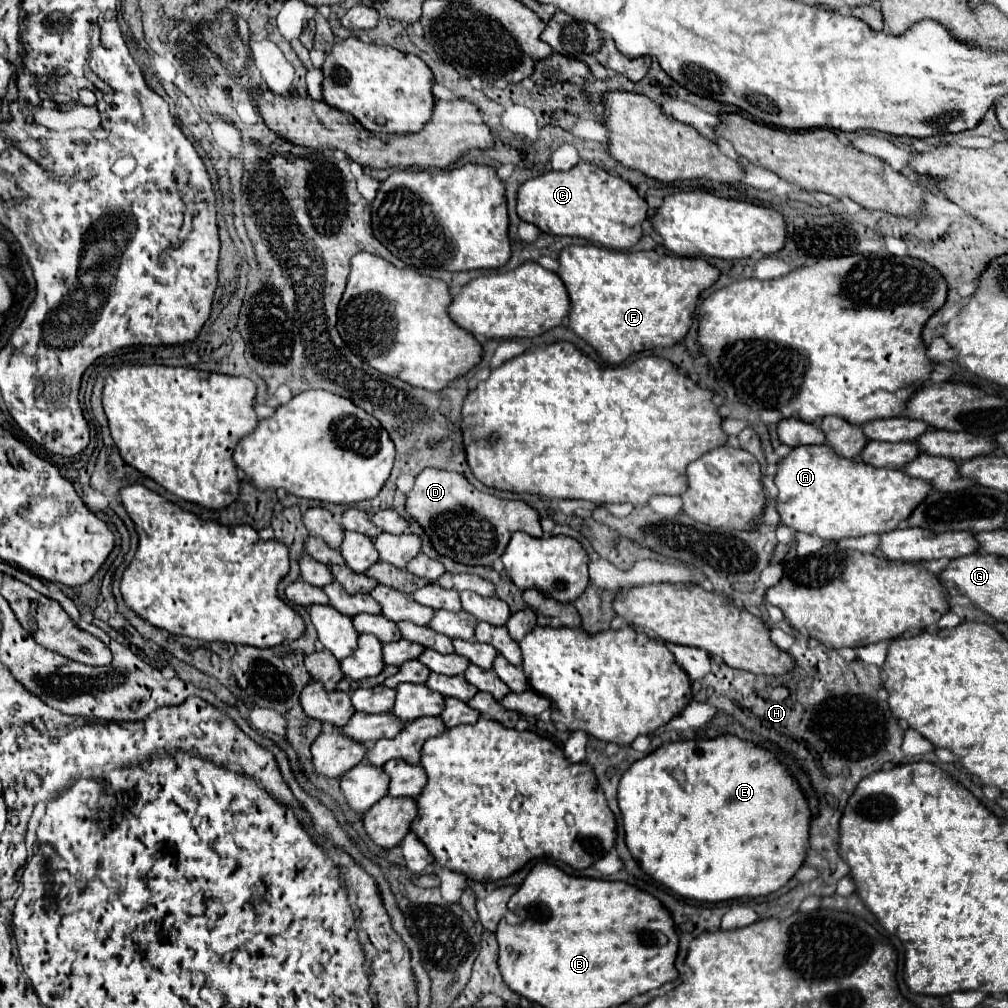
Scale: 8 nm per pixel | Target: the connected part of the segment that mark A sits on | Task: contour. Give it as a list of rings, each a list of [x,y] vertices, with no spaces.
[[[807,445],[807,447],[795,447],[791,455],[787,455],[781,463],[779,463],[779,471],[775,475],[775,485],[779,489],[779,497],[777,497],[777,511],[781,515],[781,525],[787,525],[789,529],[793,531],[803,531],[803,533],[809,533],[809,535],[819,535],[821,539],[825,541],[839,541],[839,539],[845,539],[845,537],[861,537],[861,535],[867,535],[867,533],[885,533],[885,531],[893,531],[897,529],[903,521],[907,521],[907,517],[913,513],[913,509],[931,493],[931,483],[925,483],[925,481],[919,481],[919,479],[913,479],[913,477],[907,477],[907,473],[903,473],[901,469],[877,469],[861,459],[845,459],[845,457],[839,457],[829,445]]]

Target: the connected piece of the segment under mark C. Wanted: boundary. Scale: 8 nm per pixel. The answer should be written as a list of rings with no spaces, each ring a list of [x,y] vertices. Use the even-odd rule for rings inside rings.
[[[581,161],[569,171],[549,171],[525,181],[519,187],[519,195],[517,195],[517,215],[527,223],[537,225],[543,233],[569,235],[569,237],[577,235],[581,239],[603,245],[607,249],[623,251],[623,249],[631,249],[641,239],[643,235],[641,225],[647,219],[647,203],[629,181],[609,175],[603,169]]]

